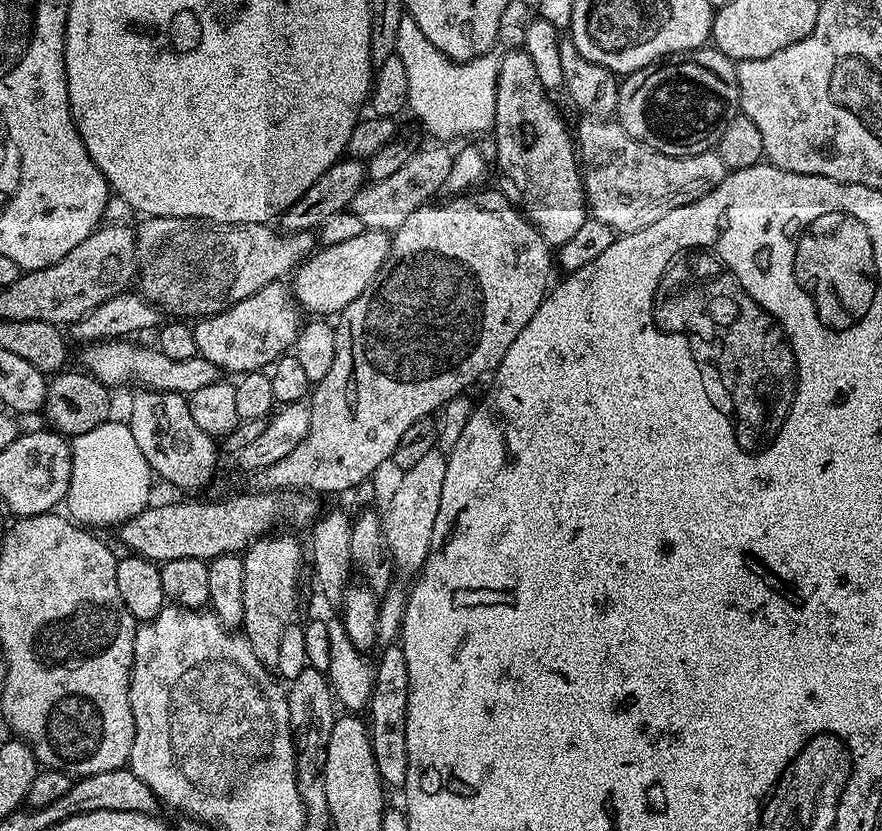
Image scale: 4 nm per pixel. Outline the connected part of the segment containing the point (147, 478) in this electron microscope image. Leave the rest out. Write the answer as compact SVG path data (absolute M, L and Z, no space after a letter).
M109 418L104 424L94 426L94 430L86 430L86 434L71 437L72 473L66 497L66 512L75 523L87 526L92 530L125 524L135 518L141 510L149 507L152 496L152 480L154 473L146 458L142 458L142 450L138 450L138 442L134 442L134 434L127 423Z

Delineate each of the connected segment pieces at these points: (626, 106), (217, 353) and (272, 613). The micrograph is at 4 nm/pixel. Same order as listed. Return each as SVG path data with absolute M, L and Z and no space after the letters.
M714 46L657 60L619 81L615 119L639 144L667 156L697 156L719 144L728 123L740 112L737 61Z
M268 284L218 314L197 319L192 324L192 333L198 356L209 359L225 373L258 372L275 364L295 345L302 323L302 309L296 303L293 289L286 285Z
M269 534L256 540L243 553L244 573L242 574L242 614L244 615L244 623L242 625L242 635L250 642L250 650L254 654L254 658L258 658L258 662L262 662L262 666L266 666L269 670L275 670L278 666L278 649L282 633L286 630L288 624L293 623L296 612L296 587L300 584L300 544L292 536L280 536L281 534Z

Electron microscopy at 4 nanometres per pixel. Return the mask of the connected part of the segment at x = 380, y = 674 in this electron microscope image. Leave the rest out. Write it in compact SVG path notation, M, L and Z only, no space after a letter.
M388 646L380 656L380 661L375 661L374 667L376 677L374 678L374 690L368 700L366 709L366 723L368 726L368 737L370 746L374 750L374 762L378 766L378 774L381 781L389 789L403 789L406 782L406 770L408 769L408 759L406 758L406 706L408 705L408 691L410 690L410 674L406 670L406 654L399 646Z

